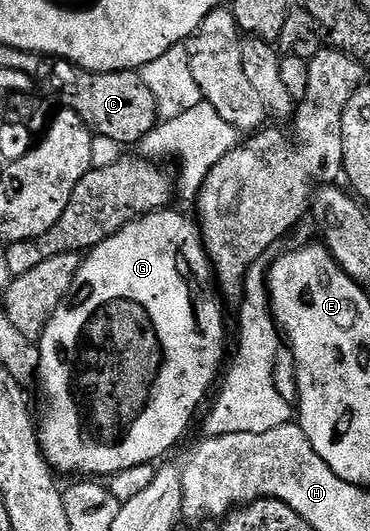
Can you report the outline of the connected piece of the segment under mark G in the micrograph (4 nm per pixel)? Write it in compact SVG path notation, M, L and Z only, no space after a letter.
M174 207L161 209L159 213L149 213L138 221L128 223L116 235L89 250L88 256L78 268L69 297L52 315L38 345L40 363L37 380L42 381L42 393L46 396L46 414L40 417L40 424L37 426L38 441L42 444L42 453L49 461L51 470L59 474L82 473L78 475L85 475L90 479L109 479L115 473L157 462L157 457L164 456L185 435L194 412L206 397L206 392L210 388L213 390L219 380L218 368L226 357L226 317L222 314L221 303L223 304L216 288L214 270L210 268L210 260L202 246L202 230L193 216L185 217L184 214L177 213Z

